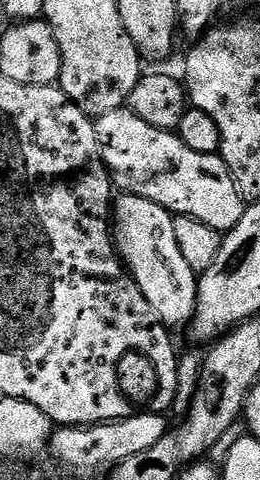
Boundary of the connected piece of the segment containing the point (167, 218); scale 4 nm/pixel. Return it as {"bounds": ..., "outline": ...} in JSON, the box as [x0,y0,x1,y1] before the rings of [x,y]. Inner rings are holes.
{"bounds":[113,195,199,329],"outline":[[[140,195],[118,196],[113,203],[113,242],[127,274],[145,293],[145,301],[153,305],[160,321],[171,329],[188,324],[195,314],[199,280],[177,245],[171,212]]]}

